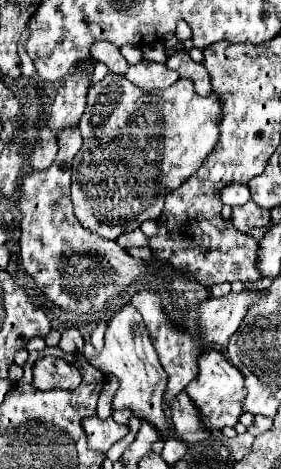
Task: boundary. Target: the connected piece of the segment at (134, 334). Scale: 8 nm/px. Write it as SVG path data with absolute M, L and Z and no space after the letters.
M131 304L125 306L121 312L115 314L115 318L109 322L105 332L105 346L101 352L97 351L91 343L86 343L82 354L86 360L103 374L115 374L121 382L115 398L113 398L113 410L129 408L135 412L137 418L147 420L149 424L157 426L159 436L165 440L169 436L169 422L163 412L163 394L167 386L167 374L159 364L157 352L153 348L153 342L149 338L147 326Z

